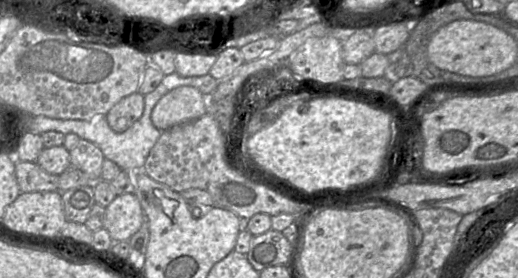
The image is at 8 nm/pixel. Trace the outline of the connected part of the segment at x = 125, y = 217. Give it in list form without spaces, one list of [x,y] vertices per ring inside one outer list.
[[[134,193],[116,196],[105,208],[103,228],[108,231],[113,242],[129,240],[141,227],[143,223],[143,210]]]

